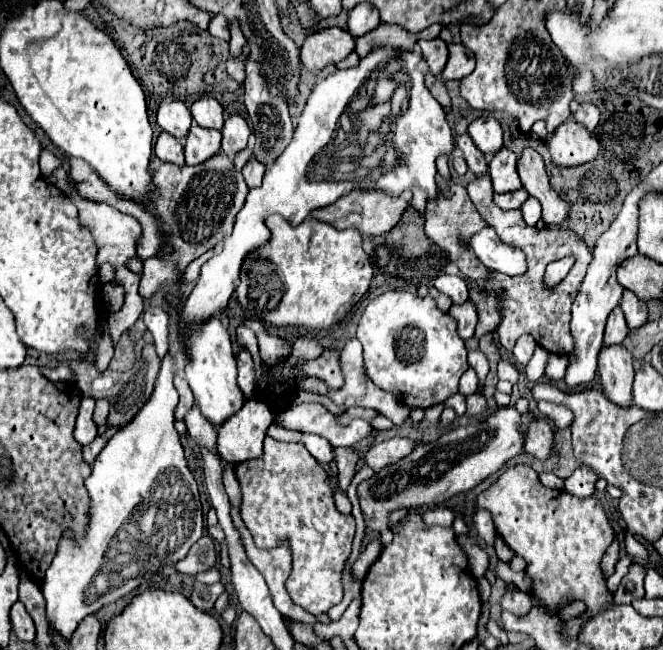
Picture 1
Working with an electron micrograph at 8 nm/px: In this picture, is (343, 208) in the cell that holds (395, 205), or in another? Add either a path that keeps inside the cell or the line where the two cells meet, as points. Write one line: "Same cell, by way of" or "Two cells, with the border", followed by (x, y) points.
Same cell, by way of (356, 204)

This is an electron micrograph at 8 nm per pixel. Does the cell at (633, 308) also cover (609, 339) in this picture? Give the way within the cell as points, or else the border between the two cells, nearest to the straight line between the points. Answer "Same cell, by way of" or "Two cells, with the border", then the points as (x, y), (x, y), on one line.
Two cells, with the border (619, 306), (620, 309), (622, 309), (623, 311), (627, 326), (629, 327), (630, 331)

